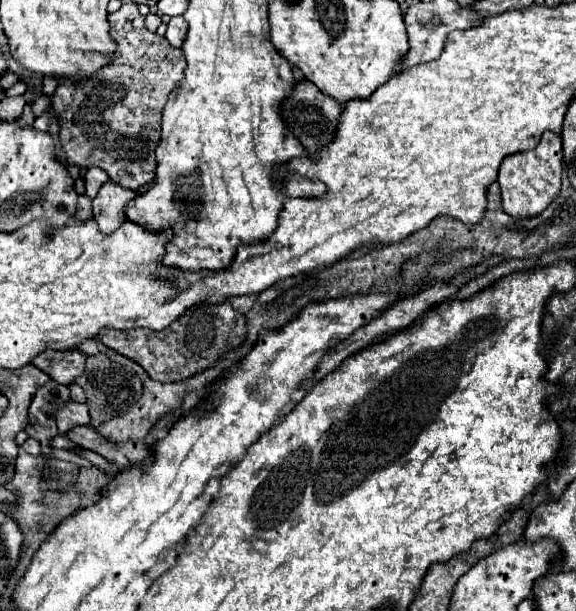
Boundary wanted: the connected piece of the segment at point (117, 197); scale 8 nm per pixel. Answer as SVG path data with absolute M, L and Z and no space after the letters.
M114 182L102 184L98 196L92 200L94 220L98 222L98 228L102 234L110 234L120 226L120 222L126 218L124 206L132 198L136 198L136 192L126 190L120 184L114 184Z

